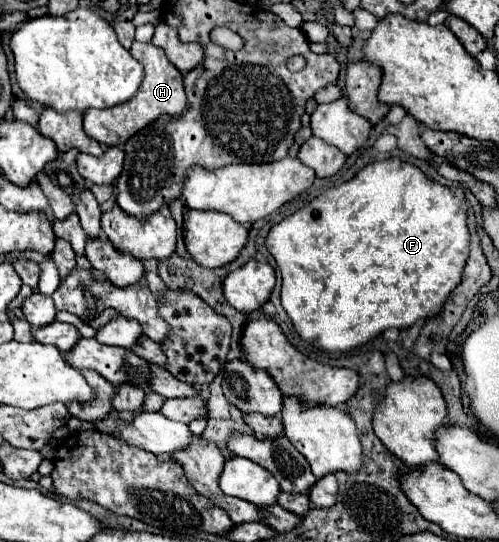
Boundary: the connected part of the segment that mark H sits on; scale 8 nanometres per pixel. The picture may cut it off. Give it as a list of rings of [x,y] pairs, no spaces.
[[[133,42],[131,46],[131,56],[137,58],[143,68],[145,68],[145,76],[141,82],[141,88],[137,90],[137,96],[133,100],[127,100],[127,104],[119,104],[113,108],[103,108],[103,110],[85,110],[83,114],[83,130],[89,138],[97,140],[103,146],[121,146],[129,140],[129,136],[133,136],[135,132],[139,132],[141,128],[145,128],[147,124],[151,124],[153,120],[157,120],[163,114],[169,114],[171,118],[179,116],[185,106],[187,106],[187,96],[183,90],[183,76],[181,72],[167,60],[167,56],[161,52],[161,48],[143,42]]]

